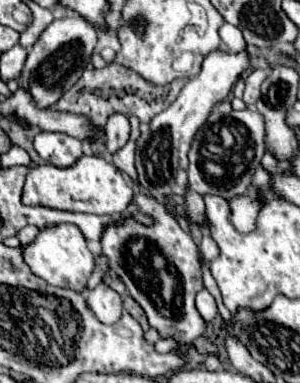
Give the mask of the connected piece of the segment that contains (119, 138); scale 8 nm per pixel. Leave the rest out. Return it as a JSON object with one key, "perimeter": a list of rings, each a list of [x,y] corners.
{"perimeter":[[[111,115],[105,125],[105,137],[107,137],[107,151],[117,153],[127,141],[129,141],[129,119],[125,115]]]}

